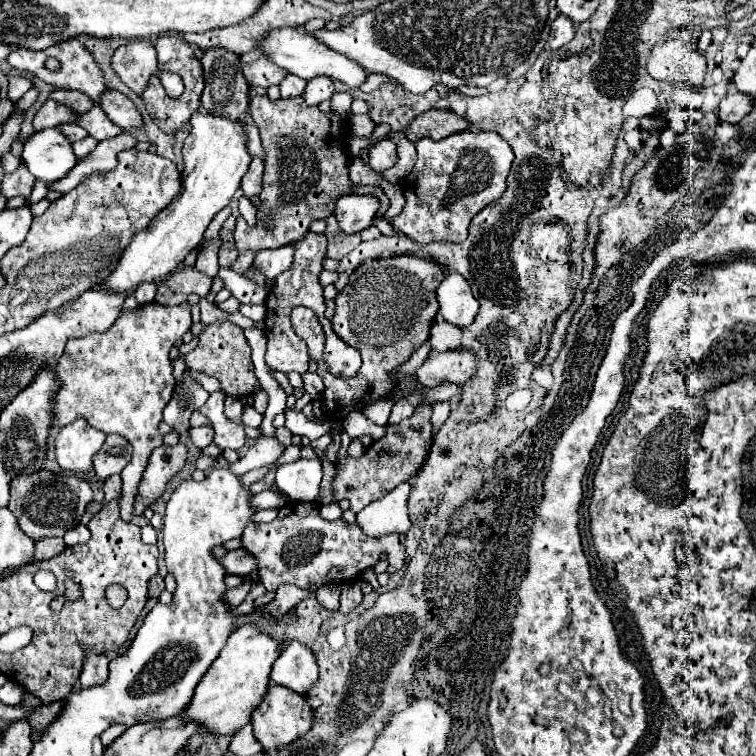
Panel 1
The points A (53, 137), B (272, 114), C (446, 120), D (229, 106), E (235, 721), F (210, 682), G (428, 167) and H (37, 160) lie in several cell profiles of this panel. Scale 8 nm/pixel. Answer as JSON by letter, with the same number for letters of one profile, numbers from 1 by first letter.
{"A":1,"B":2,"C":3,"D":4,"E":5,"F":5,"G":6,"H":1}

